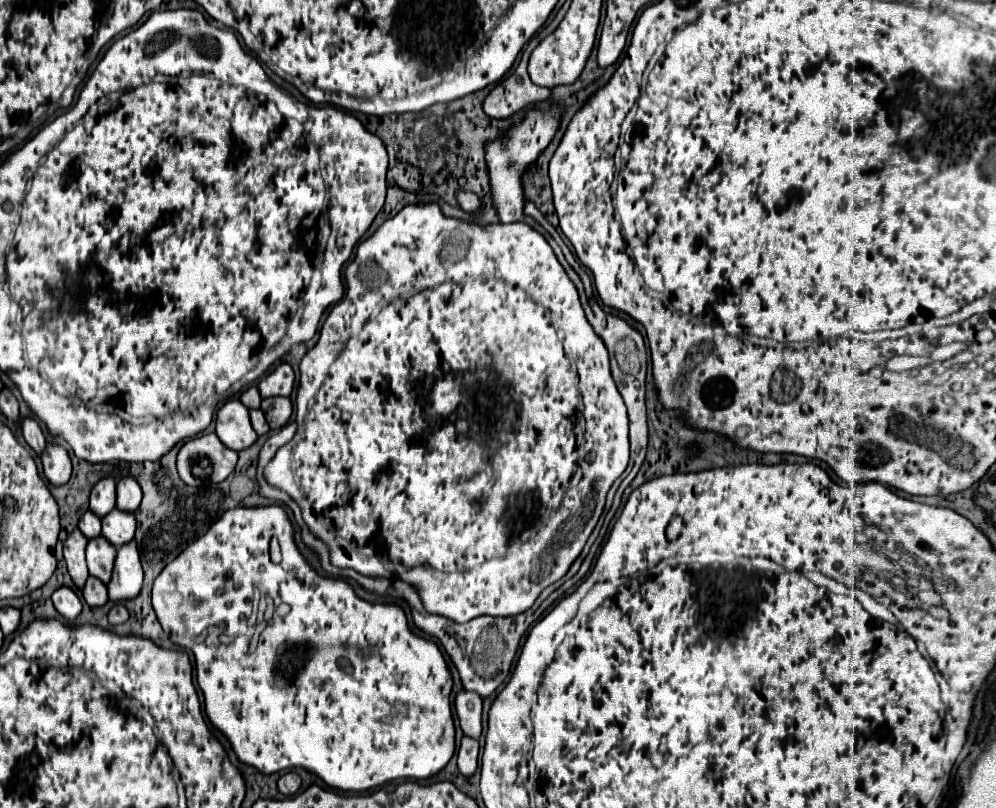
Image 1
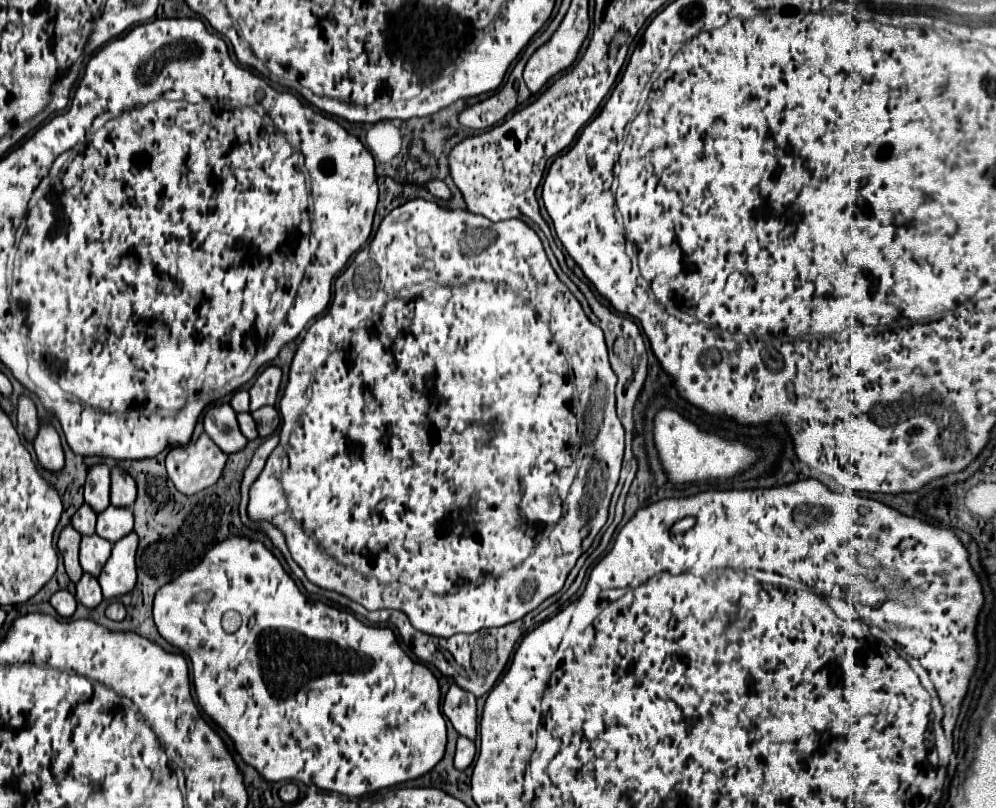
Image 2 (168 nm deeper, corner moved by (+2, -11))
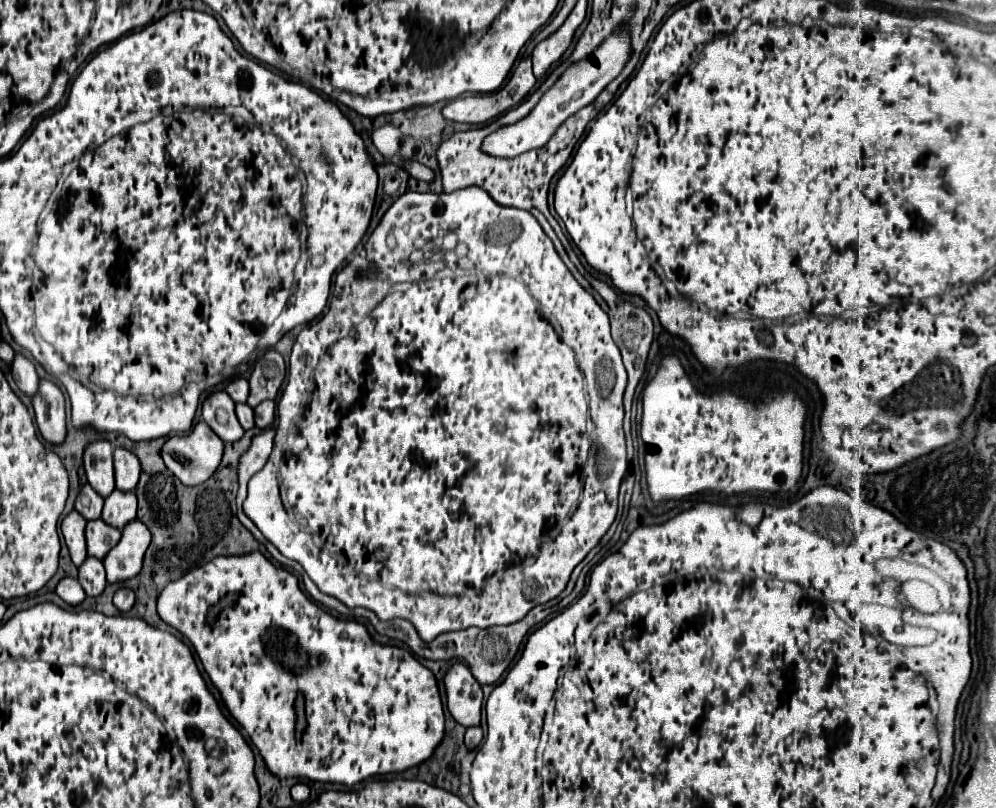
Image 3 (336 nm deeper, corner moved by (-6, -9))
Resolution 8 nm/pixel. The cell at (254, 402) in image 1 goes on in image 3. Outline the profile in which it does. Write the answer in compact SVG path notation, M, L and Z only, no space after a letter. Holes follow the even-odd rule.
M236 379L226 387L226 393L236 401L236 403L246 403L248 393L250 393L250 385L246 379Z

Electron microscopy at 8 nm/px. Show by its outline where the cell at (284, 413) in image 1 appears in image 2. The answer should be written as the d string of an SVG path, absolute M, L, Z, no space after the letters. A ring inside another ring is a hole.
M260 407L258 411L252 413L252 417L256 421L260 437L272 435L280 425L280 417L278 417L278 411L274 407Z

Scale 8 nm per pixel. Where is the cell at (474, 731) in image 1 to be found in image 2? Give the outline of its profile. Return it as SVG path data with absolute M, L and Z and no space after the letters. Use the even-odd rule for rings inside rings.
M450 685L448 693L444 697L442 711L450 719L450 723L458 731L458 735L468 737L468 739L476 739L476 729L478 729L476 697L470 691L460 689L458 685Z

